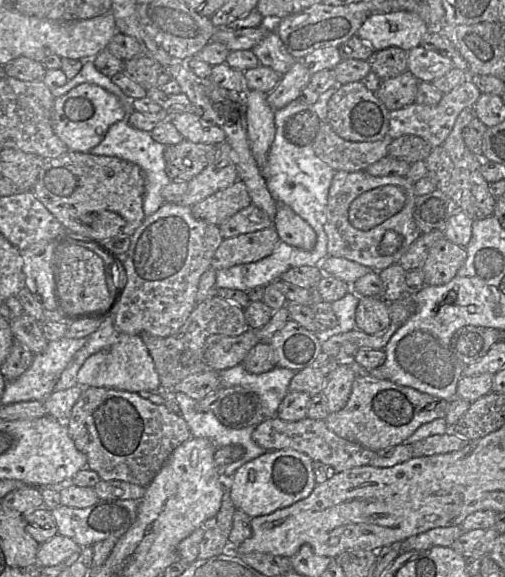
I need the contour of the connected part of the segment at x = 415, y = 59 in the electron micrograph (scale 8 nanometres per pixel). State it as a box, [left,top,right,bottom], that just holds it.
[407,46,455,83]

